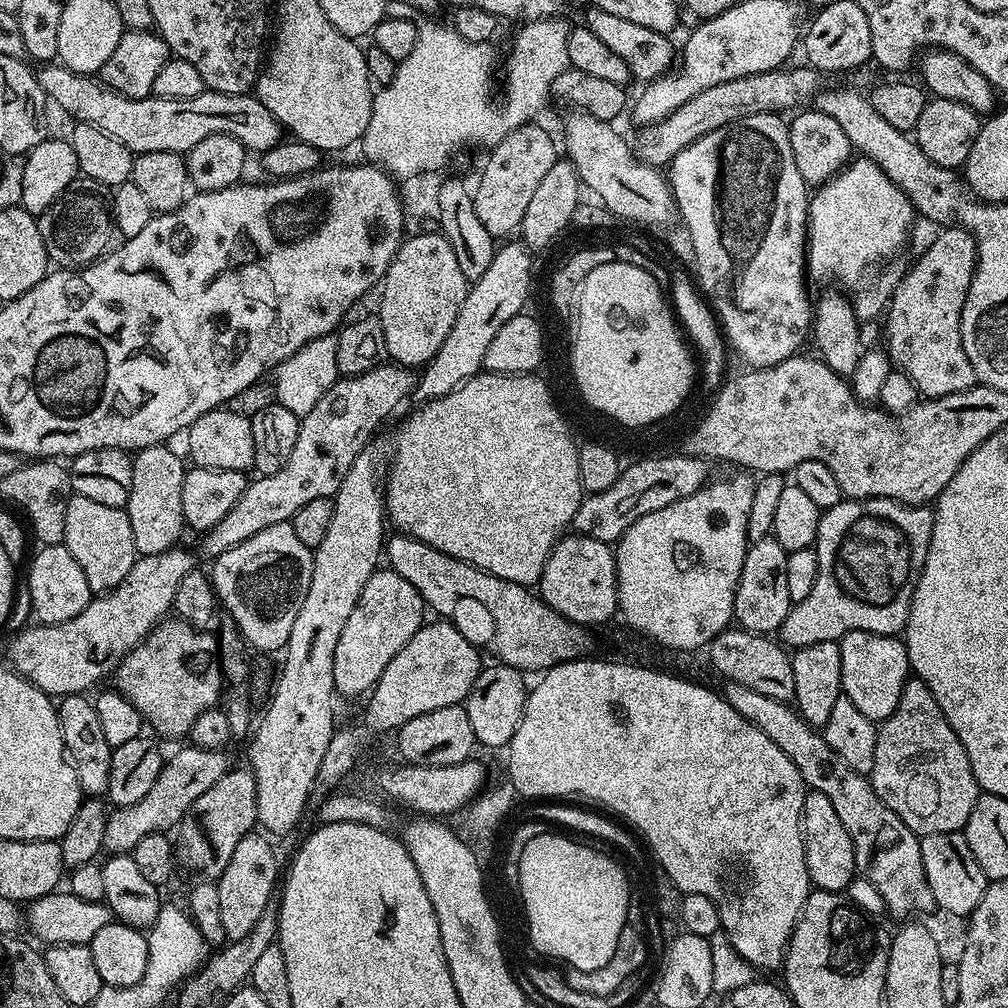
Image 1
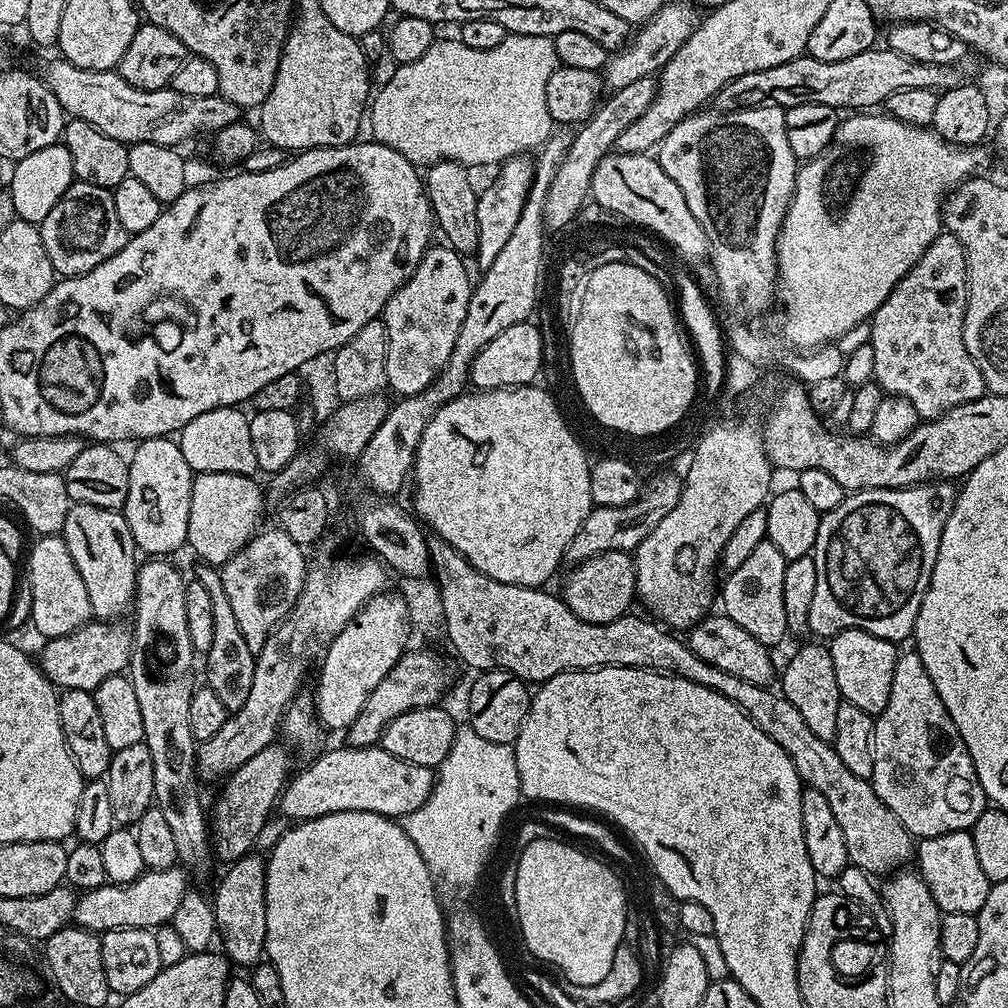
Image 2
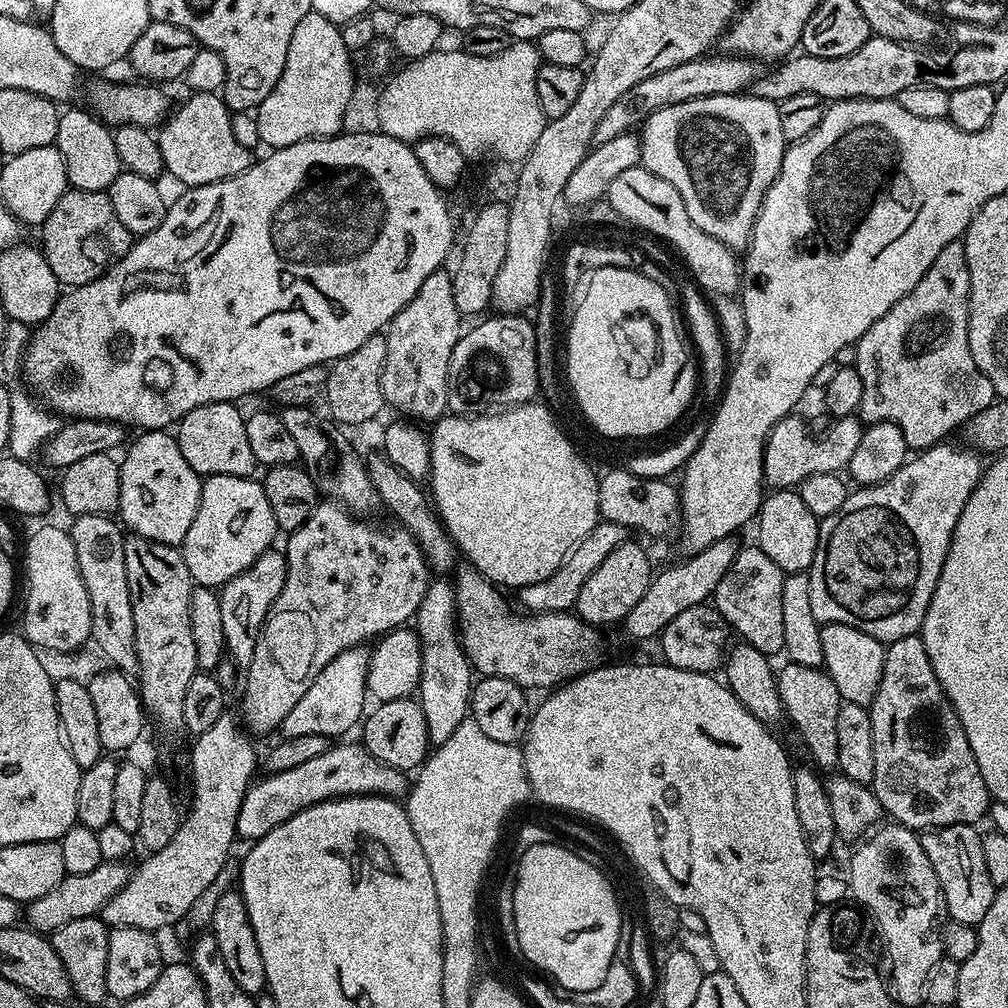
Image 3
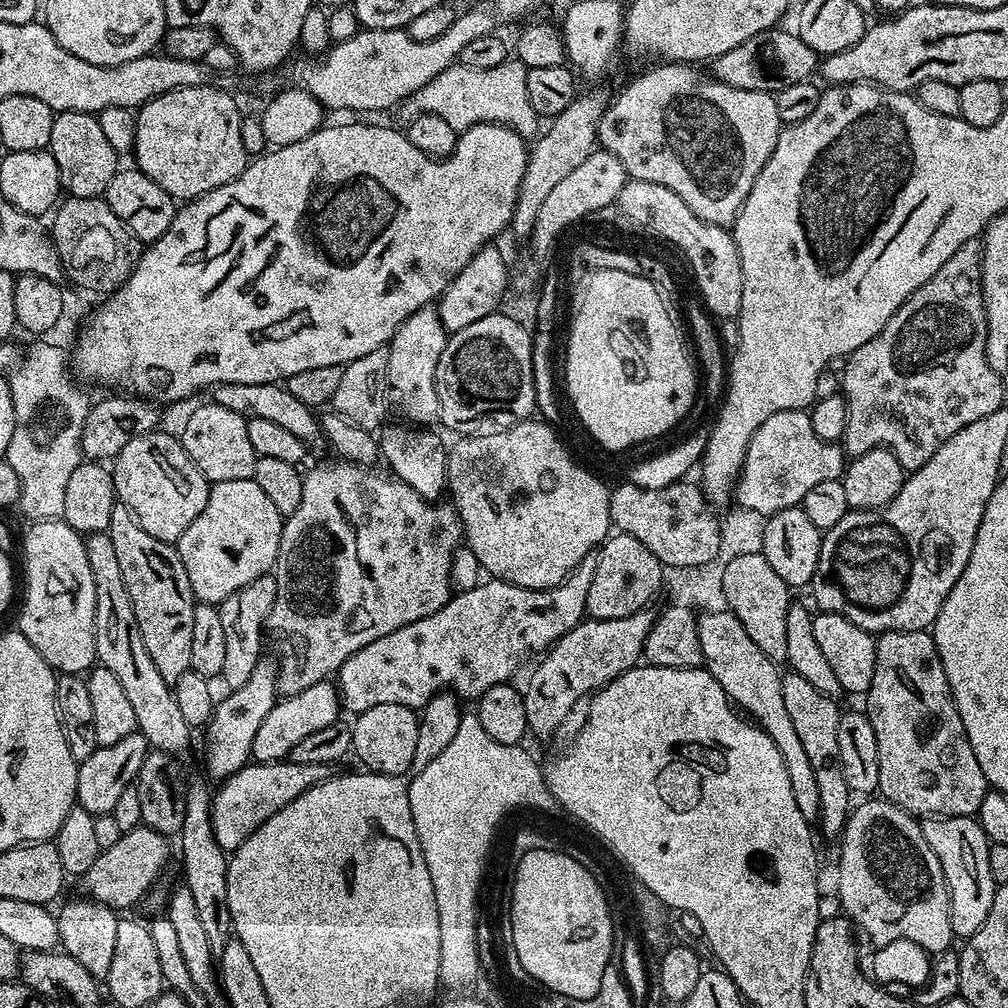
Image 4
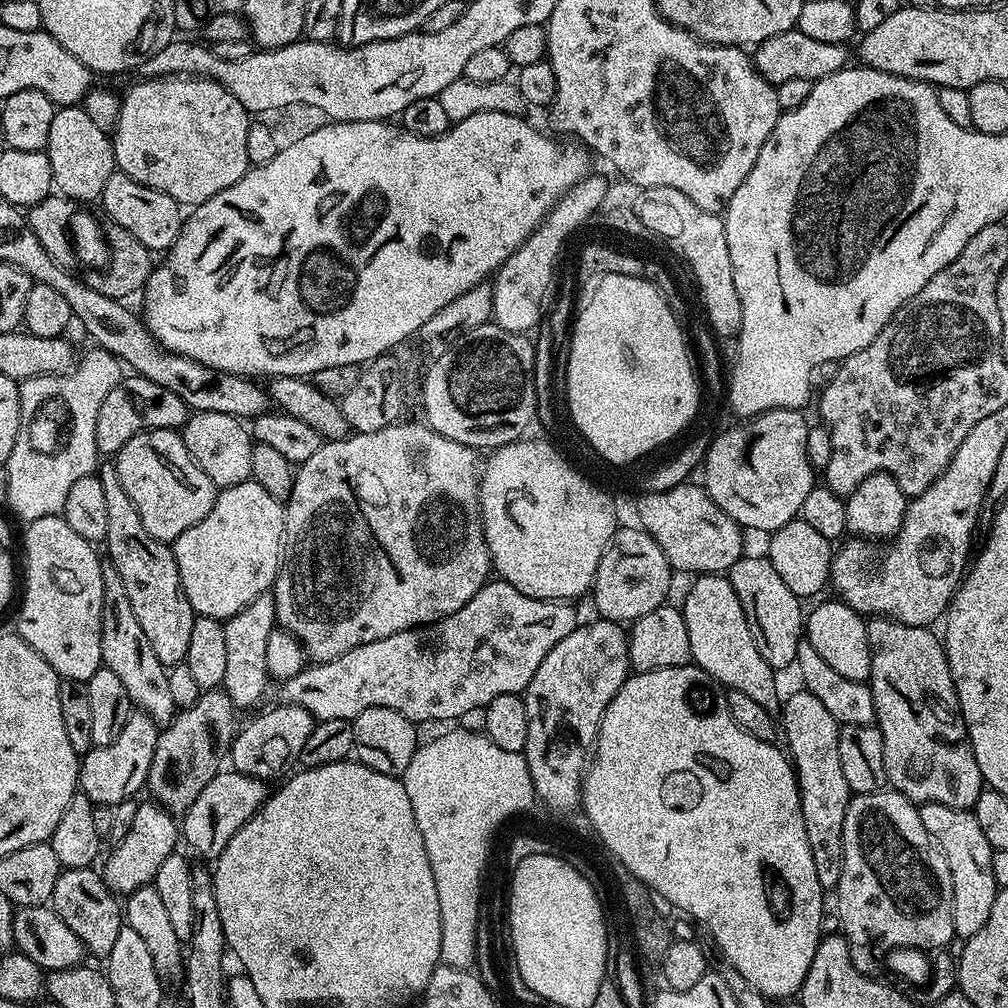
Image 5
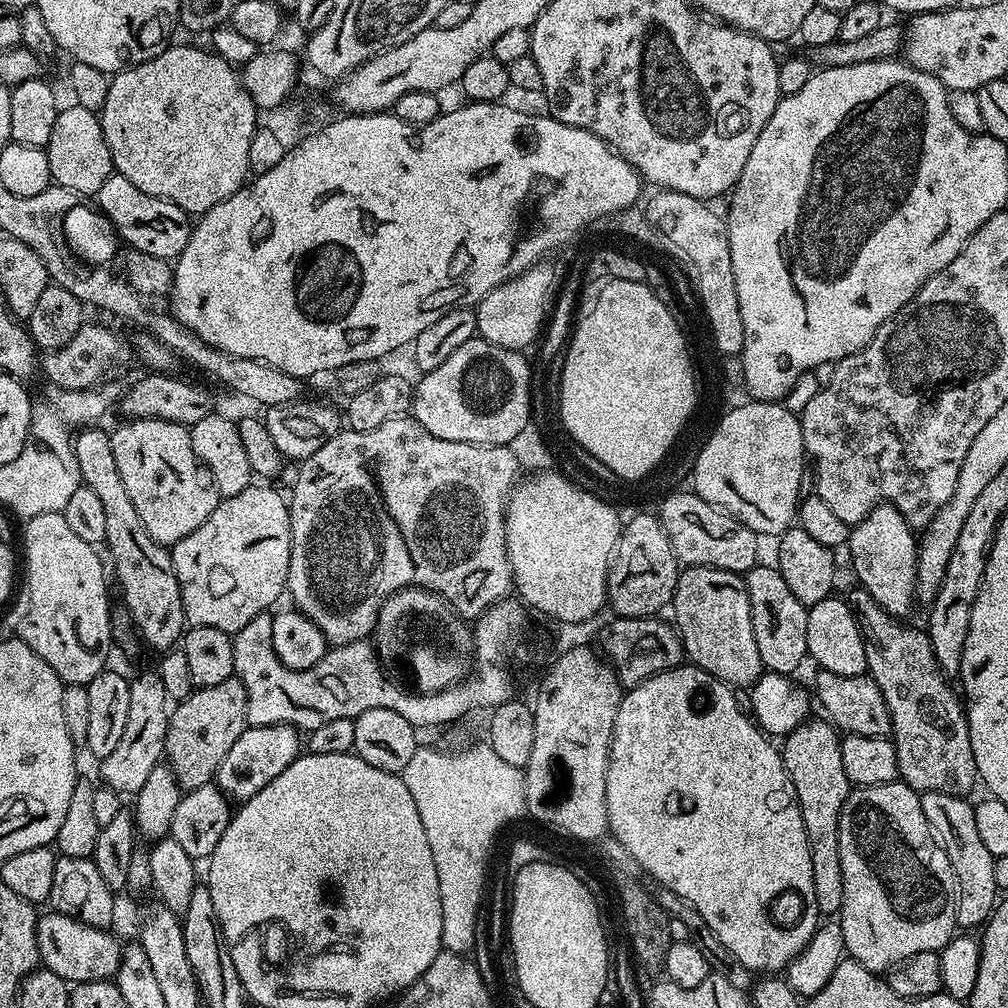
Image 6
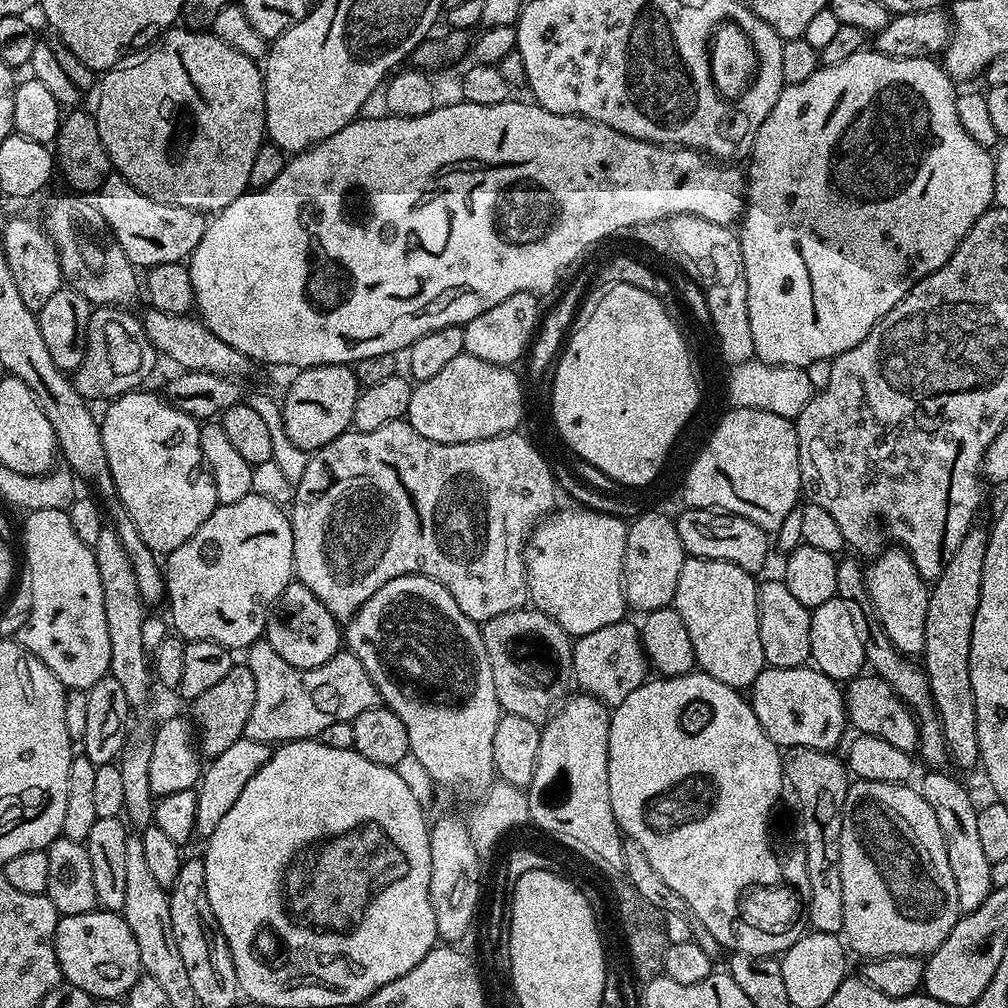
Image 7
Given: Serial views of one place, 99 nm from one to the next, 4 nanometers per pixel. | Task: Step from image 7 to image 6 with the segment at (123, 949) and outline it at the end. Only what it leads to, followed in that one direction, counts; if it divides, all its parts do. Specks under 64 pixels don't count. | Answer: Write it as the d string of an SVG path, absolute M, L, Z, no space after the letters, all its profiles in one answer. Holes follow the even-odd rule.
M45 911L36 921L36 937L40 951L40 964L54 970L58 978L72 984L112 980L120 965L121 941L116 941L111 931L86 926L61 912Z

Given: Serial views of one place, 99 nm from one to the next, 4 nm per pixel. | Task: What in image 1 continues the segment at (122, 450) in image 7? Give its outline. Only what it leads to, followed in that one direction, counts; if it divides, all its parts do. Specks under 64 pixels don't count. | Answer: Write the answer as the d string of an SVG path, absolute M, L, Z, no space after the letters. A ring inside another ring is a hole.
M166 446L142 448L135 453L126 511L137 545L144 547L145 544L149 553L169 551L175 545L172 543L179 538L180 531L185 531L182 514L182 482L185 471L185 461L176 457Z

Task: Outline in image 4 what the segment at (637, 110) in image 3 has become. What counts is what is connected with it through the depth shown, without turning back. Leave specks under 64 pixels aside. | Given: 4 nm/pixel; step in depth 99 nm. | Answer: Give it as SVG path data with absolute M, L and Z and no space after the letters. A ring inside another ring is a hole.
M783 27L769 28L767 32L754 34L754 38L746 38L742 46L734 46L734 50L726 50L718 59L711 61L711 75L721 80L726 86L734 86L738 90L758 90L759 92L777 93L786 90L786 86L803 84L808 76L817 71L818 57L806 42L795 31L783 32Z

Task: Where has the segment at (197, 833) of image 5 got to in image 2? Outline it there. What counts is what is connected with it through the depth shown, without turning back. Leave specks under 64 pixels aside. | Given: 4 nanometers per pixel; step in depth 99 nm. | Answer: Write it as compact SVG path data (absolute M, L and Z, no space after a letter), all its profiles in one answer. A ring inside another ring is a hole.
M379 746L373 748L332 748L321 751L300 773L284 785L278 801L278 812L289 822L322 818L331 812L369 812L403 818L426 798L434 783L433 769L414 762L402 762Z

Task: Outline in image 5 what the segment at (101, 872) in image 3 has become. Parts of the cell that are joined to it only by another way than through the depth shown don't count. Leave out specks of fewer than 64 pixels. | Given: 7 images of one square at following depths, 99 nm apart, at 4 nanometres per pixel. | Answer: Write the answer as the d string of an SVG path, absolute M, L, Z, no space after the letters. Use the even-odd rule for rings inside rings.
M155 802L137 803L134 810L134 822L130 830L126 830L126 838L115 841L112 853L103 861L102 875L108 883L108 889L117 894L129 894L140 887L151 885L156 879L162 862L177 851L182 840L182 828L177 817L167 812L163 806Z

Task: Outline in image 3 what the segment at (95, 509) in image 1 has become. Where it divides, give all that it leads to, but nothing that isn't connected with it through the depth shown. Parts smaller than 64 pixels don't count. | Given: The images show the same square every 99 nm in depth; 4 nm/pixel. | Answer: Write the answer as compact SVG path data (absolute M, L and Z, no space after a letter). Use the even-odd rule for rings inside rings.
M86 514L75 517L70 531L74 554L78 554L78 570L86 582L92 615L91 639L115 671L126 676L137 675L138 654L134 642L134 610L130 606L130 586L126 582L125 529L111 515Z

